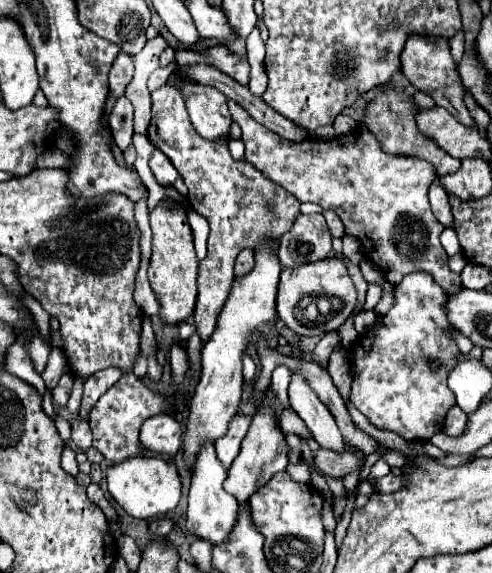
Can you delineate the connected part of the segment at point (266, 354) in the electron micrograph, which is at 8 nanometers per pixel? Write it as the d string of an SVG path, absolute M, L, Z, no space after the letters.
M265 340L259 342L257 352L259 352L259 356L261 356L261 376L257 378L257 384L255 384L255 396L259 396L259 394L267 388L267 382L271 380L271 372L273 372L275 366L285 364L285 366L289 366L291 370L297 368L297 364L293 362L291 356L283 356L283 354L279 354L279 352L273 350L273 348L267 348Z

